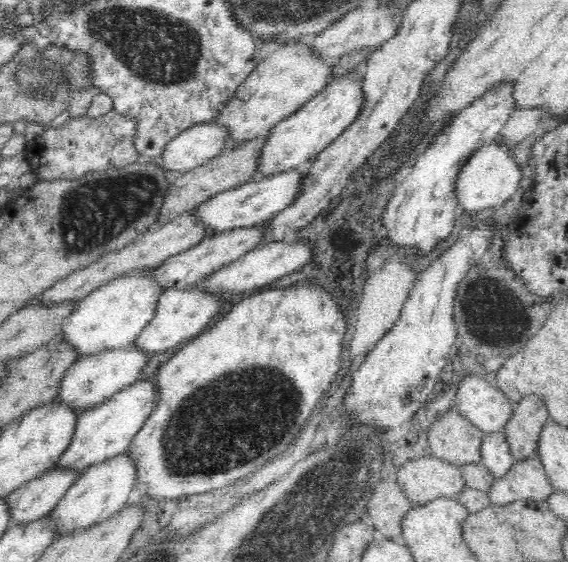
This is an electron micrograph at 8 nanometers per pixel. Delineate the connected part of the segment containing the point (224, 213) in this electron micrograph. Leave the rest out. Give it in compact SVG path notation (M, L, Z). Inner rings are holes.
M293 169L293 171L245 182L236 188L210 197L207 201L196 205L191 212L197 226L203 226L205 237L237 229L255 228L273 217L273 214L285 209L293 201L298 194L301 178L300 169Z

